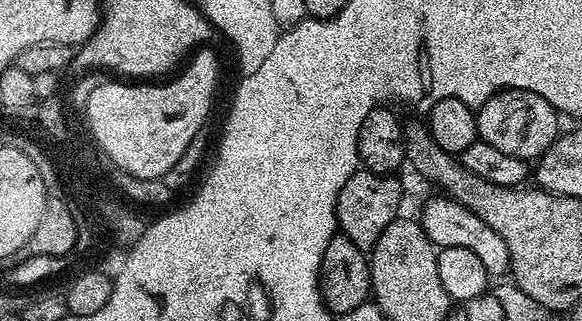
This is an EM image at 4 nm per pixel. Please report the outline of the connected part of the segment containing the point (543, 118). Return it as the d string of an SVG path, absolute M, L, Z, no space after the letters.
M499 89L476 110L476 116L480 140L496 147L496 151L504 151L504 155L523 159L541 158L546 148L560 136L558 110L548 103L548 99L532 91Z

